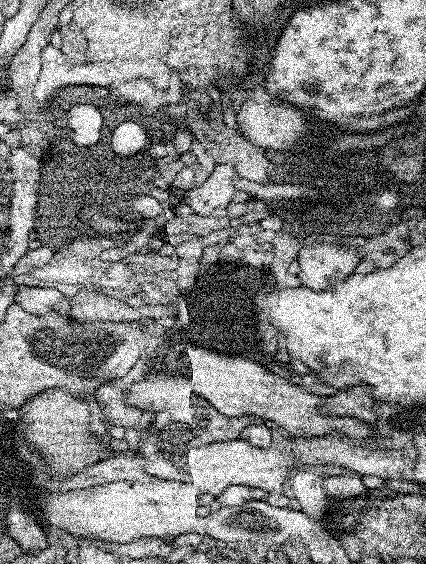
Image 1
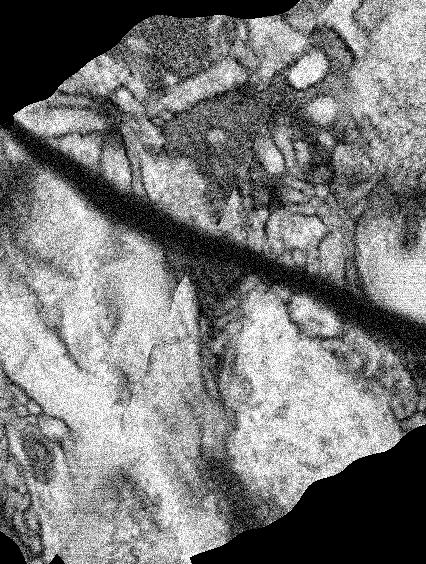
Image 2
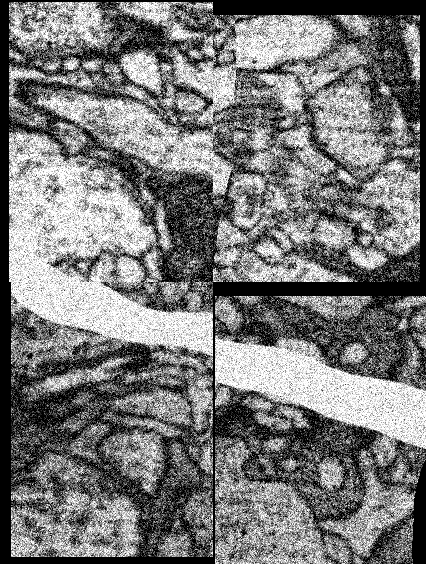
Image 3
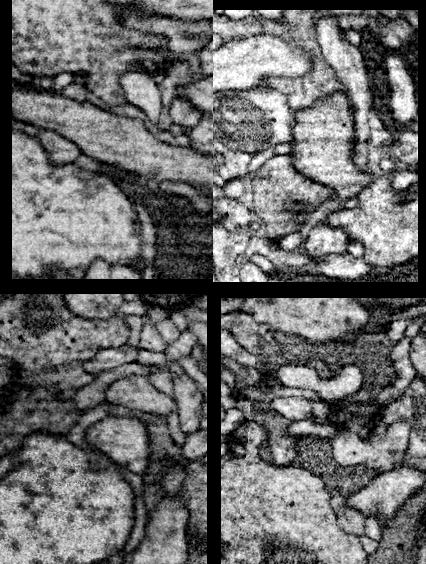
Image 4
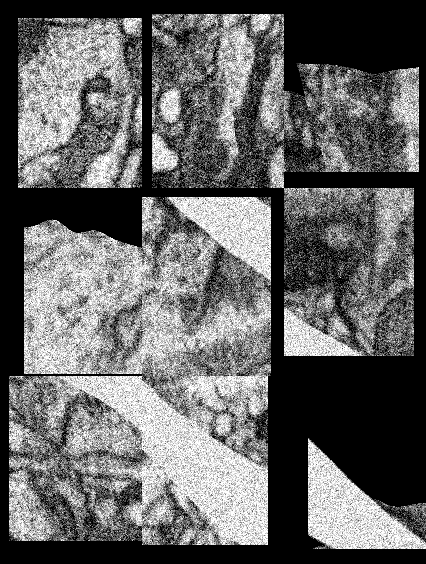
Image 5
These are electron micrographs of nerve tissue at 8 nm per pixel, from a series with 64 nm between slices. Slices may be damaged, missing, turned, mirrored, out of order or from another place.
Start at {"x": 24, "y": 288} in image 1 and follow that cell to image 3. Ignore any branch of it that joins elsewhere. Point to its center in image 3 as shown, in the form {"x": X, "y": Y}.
{"x": 372, "y": 259}

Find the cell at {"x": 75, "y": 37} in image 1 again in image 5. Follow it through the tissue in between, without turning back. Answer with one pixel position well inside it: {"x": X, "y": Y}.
{"x": 44, "y": 168}

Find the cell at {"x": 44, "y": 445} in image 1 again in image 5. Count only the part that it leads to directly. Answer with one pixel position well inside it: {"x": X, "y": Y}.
{"x": 96, "y": 427}

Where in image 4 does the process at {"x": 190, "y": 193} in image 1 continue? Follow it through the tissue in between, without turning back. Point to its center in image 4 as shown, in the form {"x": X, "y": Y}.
{"x": 190, "y": 401}

